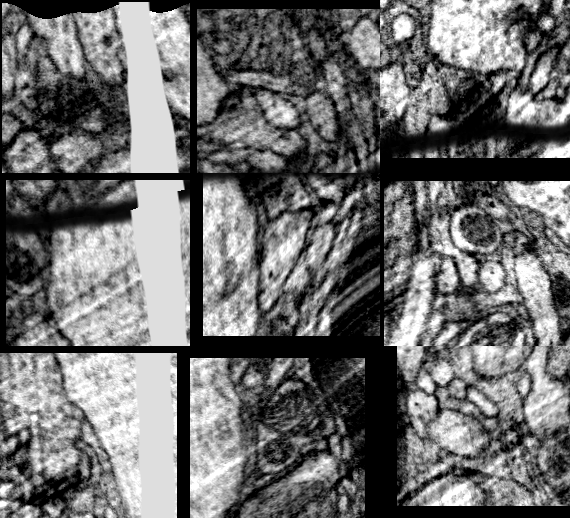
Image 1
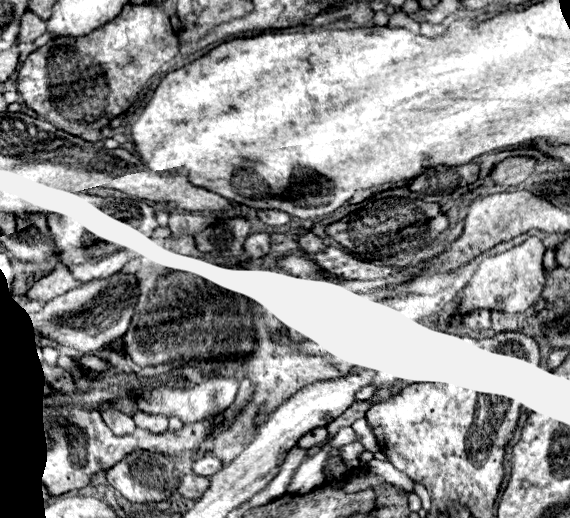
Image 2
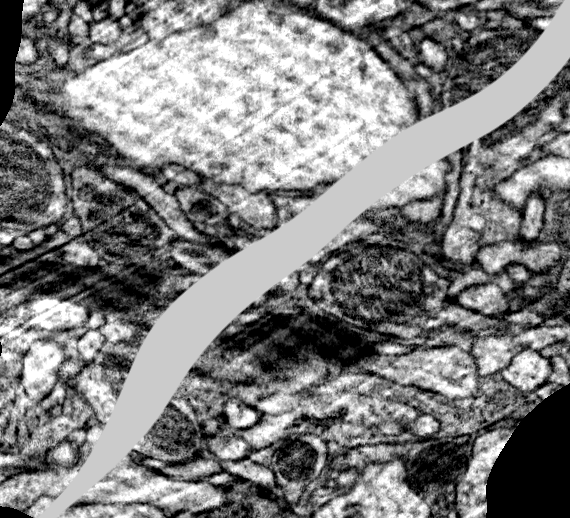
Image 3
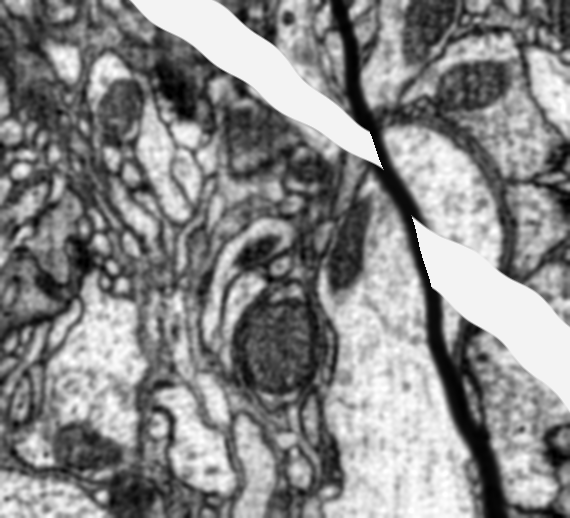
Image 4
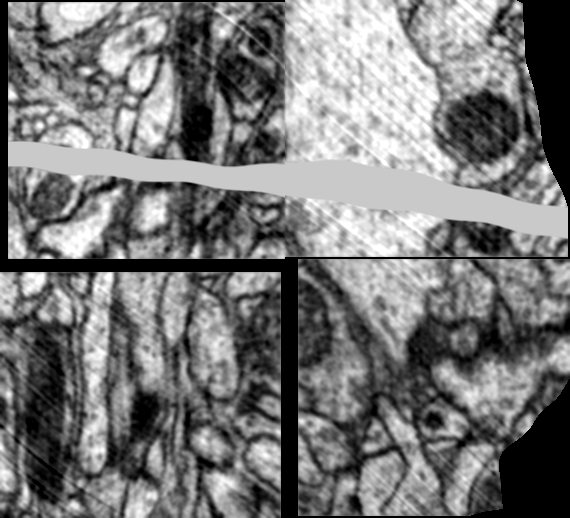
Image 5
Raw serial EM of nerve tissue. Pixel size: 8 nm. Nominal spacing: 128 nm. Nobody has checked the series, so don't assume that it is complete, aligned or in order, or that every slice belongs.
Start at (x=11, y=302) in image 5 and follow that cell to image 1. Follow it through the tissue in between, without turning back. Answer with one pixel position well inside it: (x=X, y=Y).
(x=535, y=290)

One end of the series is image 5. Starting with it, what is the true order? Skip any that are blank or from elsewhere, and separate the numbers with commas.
5, 1, 3, 4, 2

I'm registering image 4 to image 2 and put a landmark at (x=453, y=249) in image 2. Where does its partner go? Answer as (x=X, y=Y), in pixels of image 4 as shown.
(x=240, y=400)

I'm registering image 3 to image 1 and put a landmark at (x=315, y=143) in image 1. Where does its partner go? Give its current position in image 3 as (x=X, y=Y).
(x=448, y=286)

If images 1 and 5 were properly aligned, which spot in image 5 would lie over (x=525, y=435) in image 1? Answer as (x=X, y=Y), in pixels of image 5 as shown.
(x=18, y=68)

